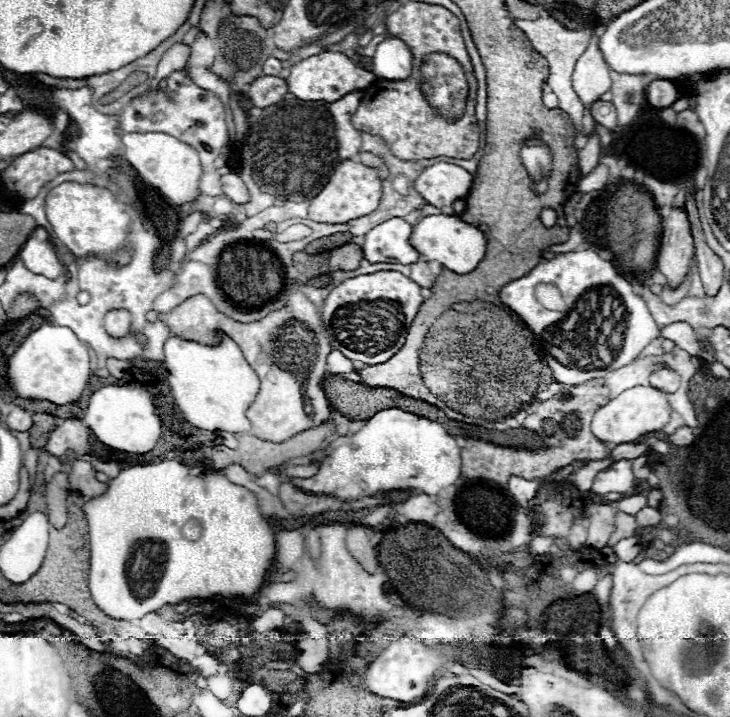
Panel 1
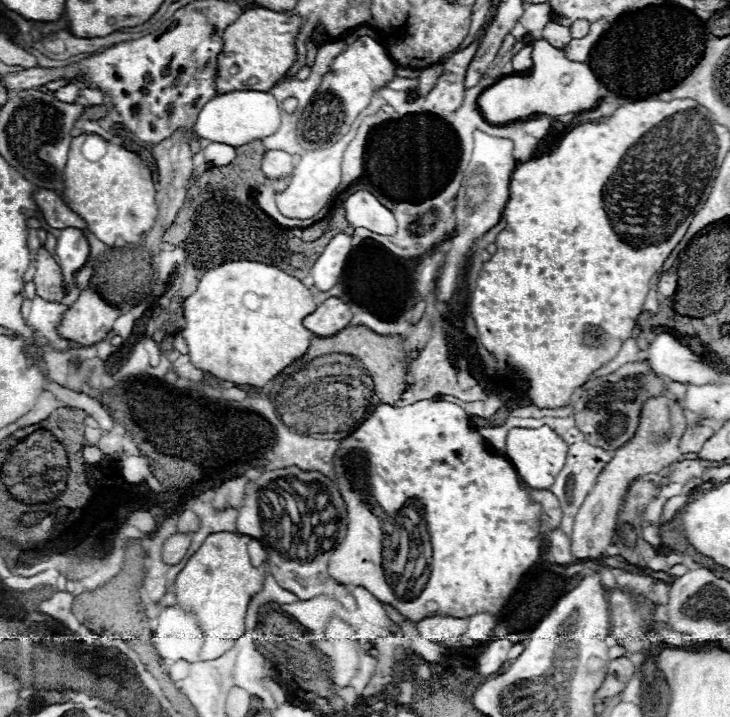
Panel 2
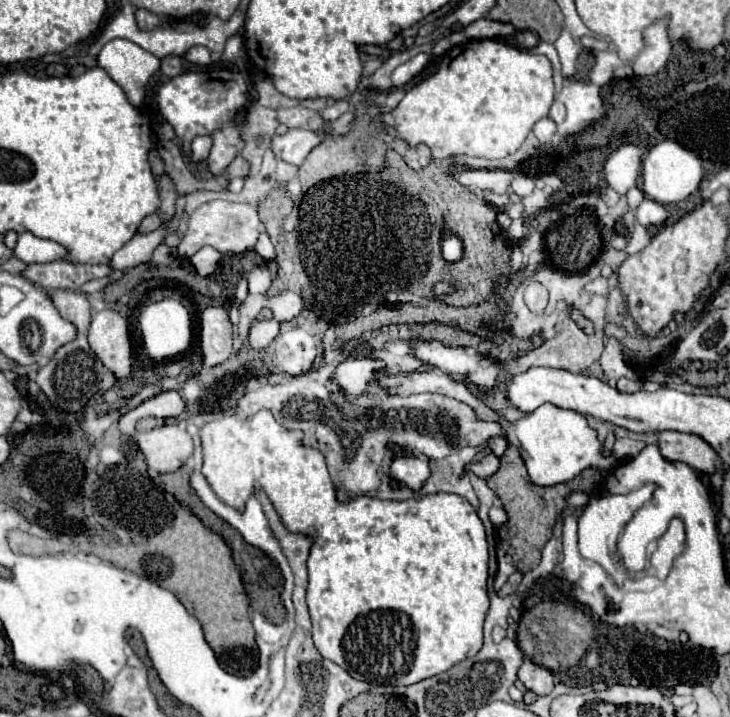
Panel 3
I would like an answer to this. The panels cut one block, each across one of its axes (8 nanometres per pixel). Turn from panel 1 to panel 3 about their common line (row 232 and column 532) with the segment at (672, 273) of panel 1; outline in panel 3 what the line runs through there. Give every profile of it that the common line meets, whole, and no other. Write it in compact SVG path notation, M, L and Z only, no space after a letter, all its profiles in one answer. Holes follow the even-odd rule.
M524 660L522 662L522 666L518 668L518 680L528 688L528 690L532 690L534 694L538 694L538 696L546 696L546 694L550 694L552 692L552 688L554 688L554 676L552 676L552 672L548 670L548 668L544 668L544 666L538 666L538 664L534 664L532 660Z

